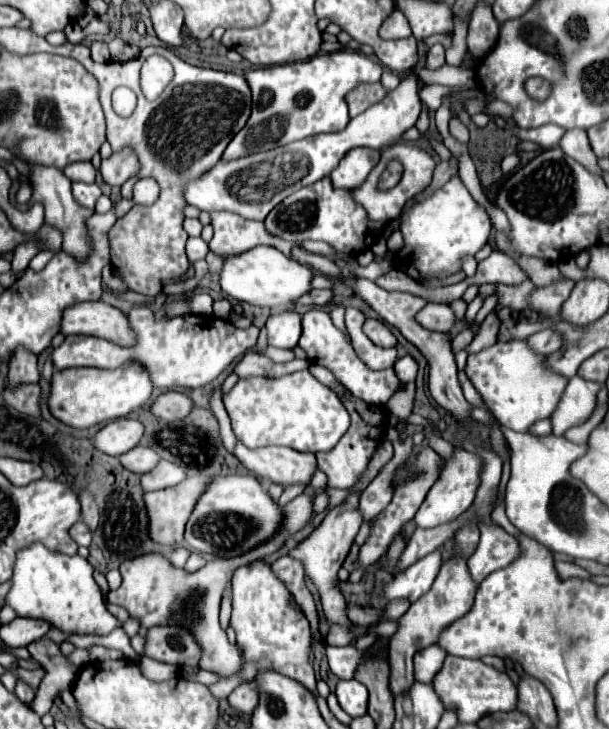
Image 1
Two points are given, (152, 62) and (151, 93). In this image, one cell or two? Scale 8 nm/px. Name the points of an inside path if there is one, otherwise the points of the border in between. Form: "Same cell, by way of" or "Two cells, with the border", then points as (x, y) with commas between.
Same cell, by way of (151, 78)

